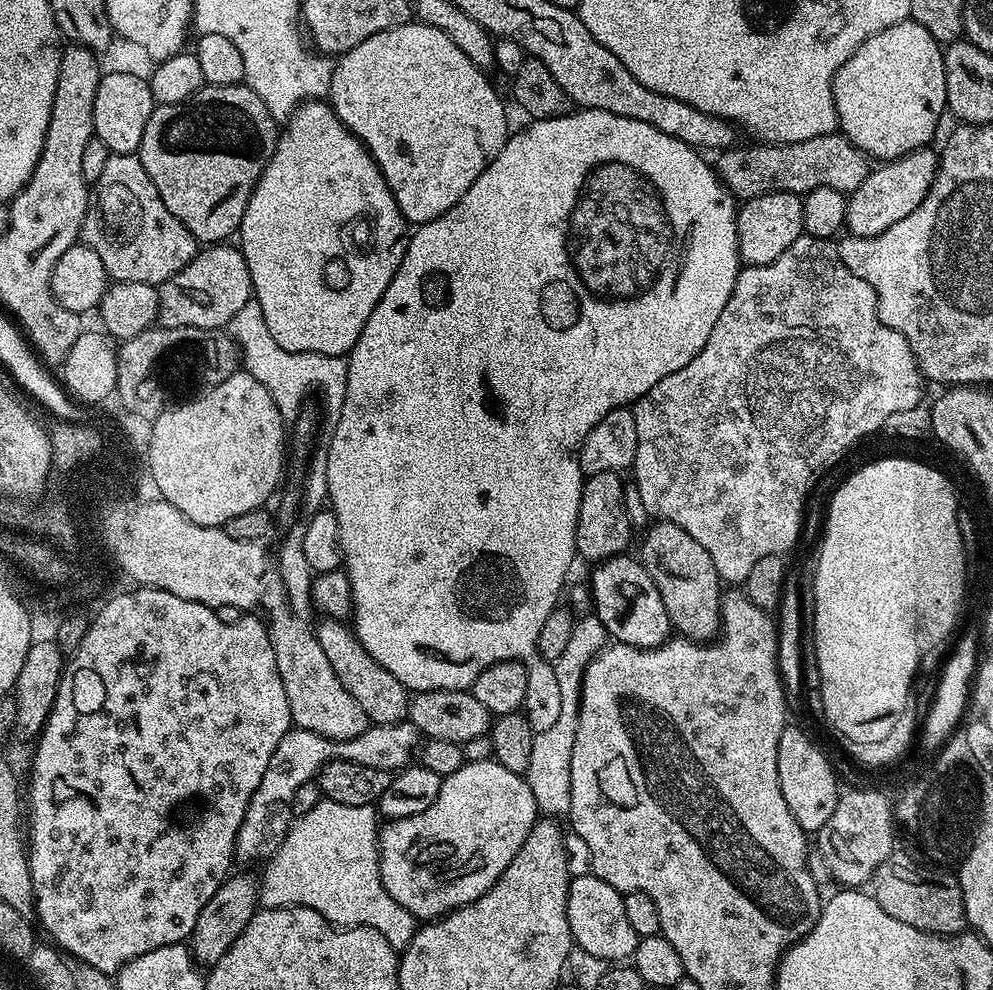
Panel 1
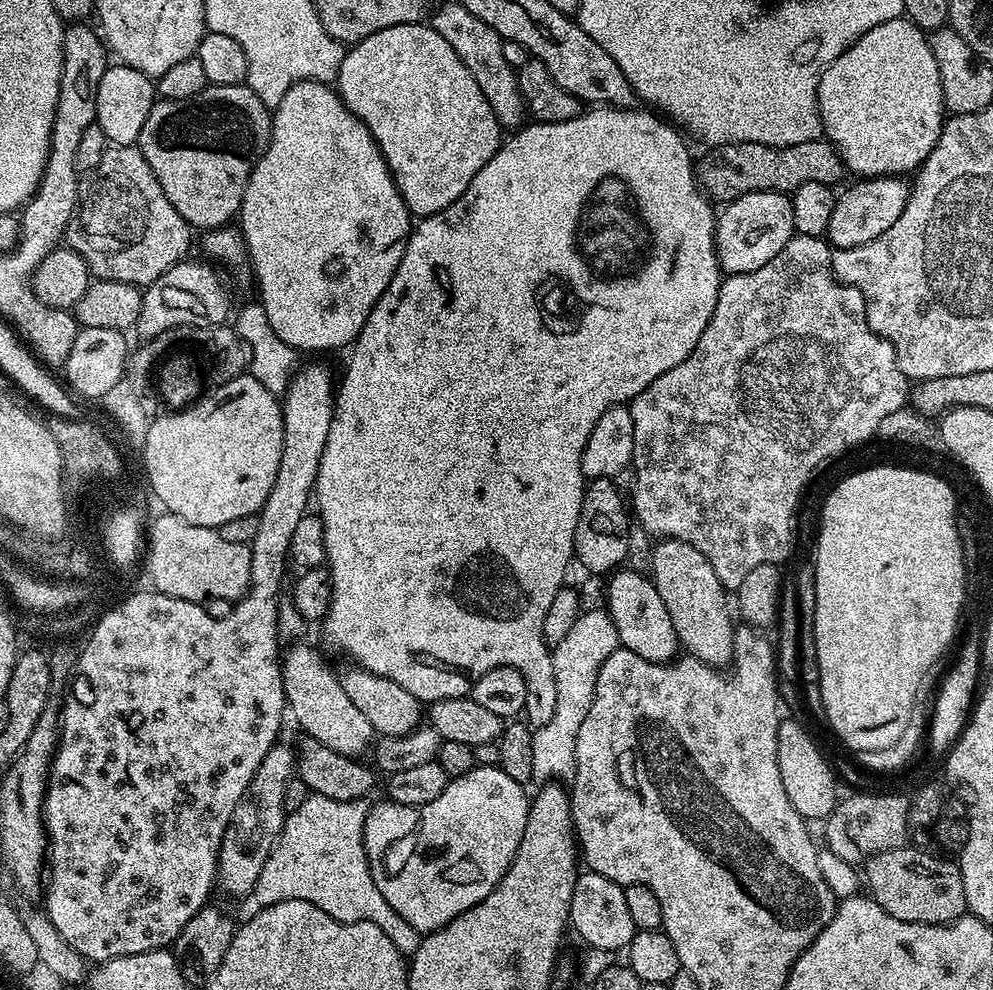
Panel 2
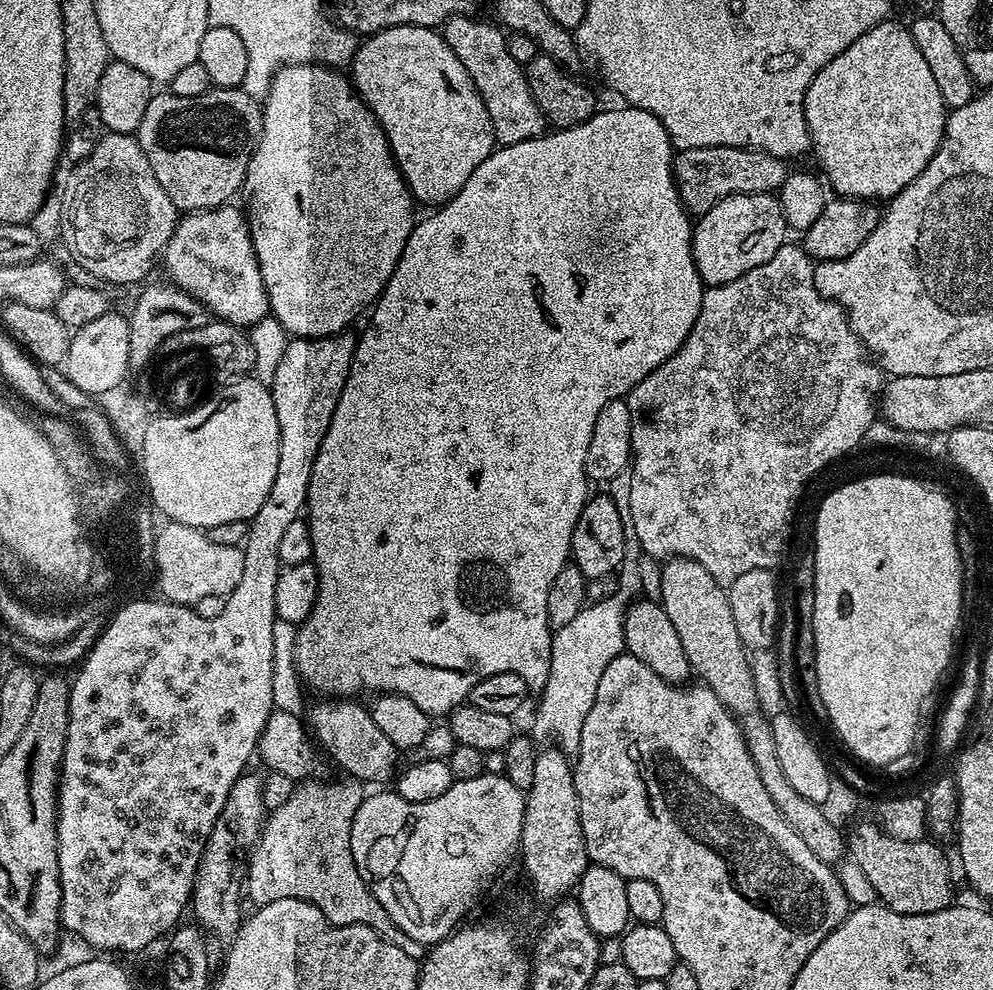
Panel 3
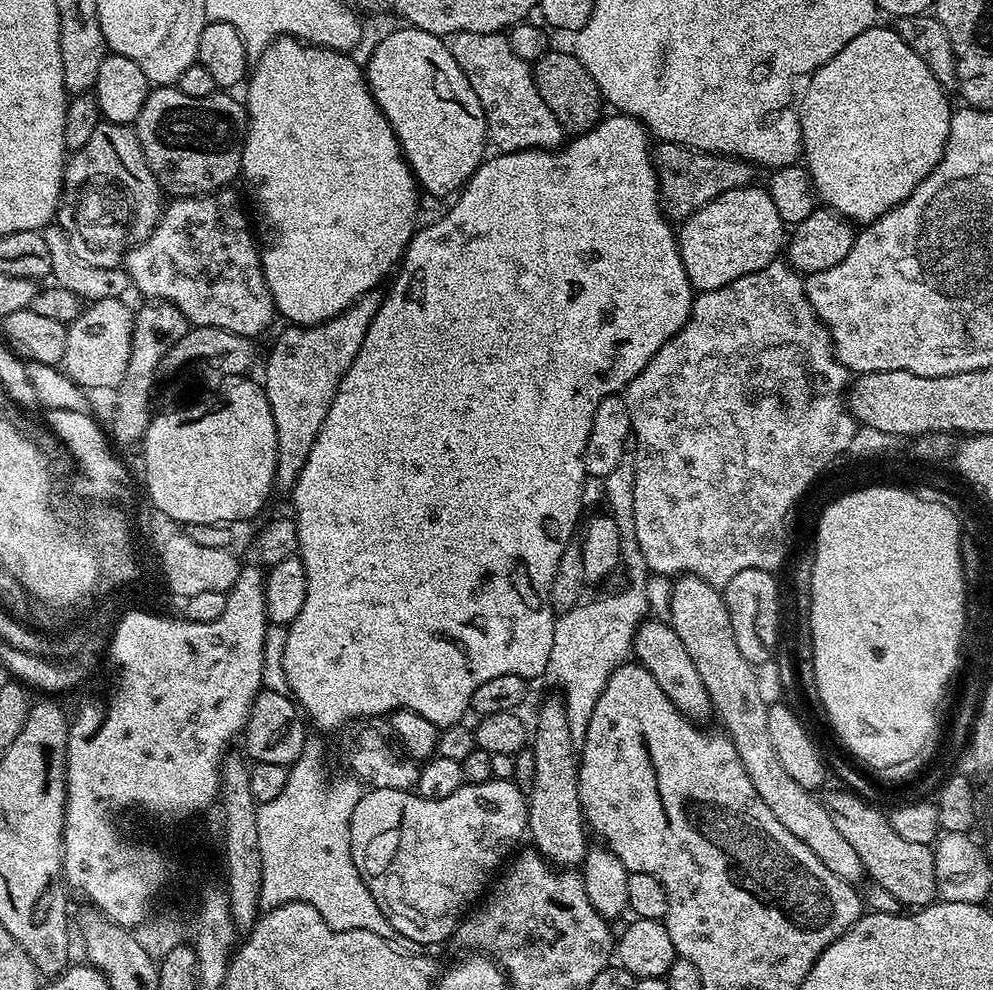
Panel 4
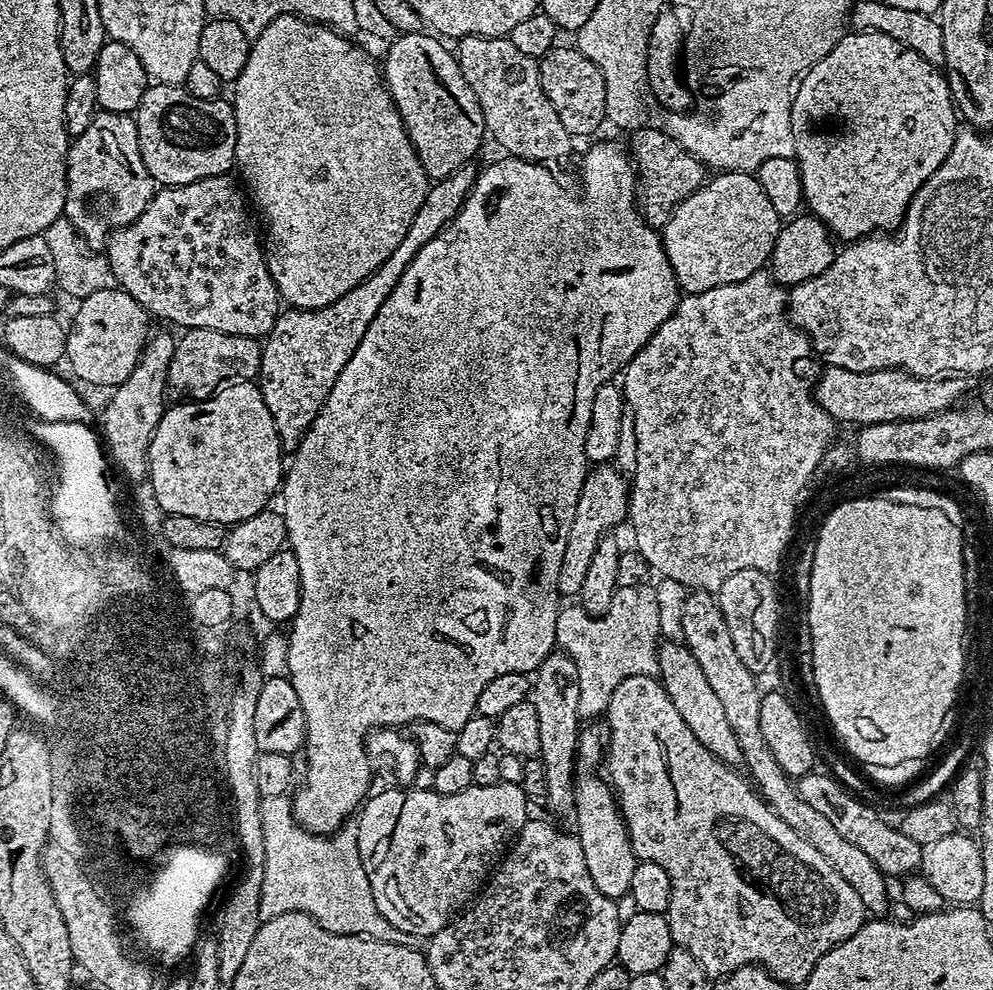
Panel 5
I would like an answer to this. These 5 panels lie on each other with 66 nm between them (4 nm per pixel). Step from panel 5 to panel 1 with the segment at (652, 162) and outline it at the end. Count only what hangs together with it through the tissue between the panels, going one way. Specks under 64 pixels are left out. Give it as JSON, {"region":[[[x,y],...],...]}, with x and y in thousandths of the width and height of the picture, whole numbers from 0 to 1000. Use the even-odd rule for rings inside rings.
{"region":[[[845,132],[828,135],[824,139],[812,139],[812,143],[757,144],[761,145],[754,149],[730,149],[722,157],[725,159],[719,162],[721,177],[733,189],[734,194],[746,203],[780,194],[809,196],[828,188],[857,196],[864,188],[868,188],[876,173],[876,159]]]}

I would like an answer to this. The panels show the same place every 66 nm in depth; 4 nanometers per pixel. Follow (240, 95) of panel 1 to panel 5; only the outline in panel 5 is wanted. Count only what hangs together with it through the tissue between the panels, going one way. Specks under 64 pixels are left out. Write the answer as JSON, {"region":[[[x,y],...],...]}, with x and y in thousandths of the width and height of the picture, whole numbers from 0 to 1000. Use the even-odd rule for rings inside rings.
{"region":[[[150,84],[135,114],[143,164],[158,187],[187,188],[212,178],[228,178],[238,164],[238,120],[229,100],[195,99],[183,87]]]}

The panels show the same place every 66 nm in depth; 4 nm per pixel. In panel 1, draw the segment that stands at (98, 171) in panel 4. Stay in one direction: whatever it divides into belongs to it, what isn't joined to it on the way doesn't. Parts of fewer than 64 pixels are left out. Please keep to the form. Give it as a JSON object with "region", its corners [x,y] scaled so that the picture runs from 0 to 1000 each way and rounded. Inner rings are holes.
{"region":[[[110,157],[107,169],[103,172],[103,180],[99,180],[91,194],[89,211],[81,229],[81,242],[103,261],[103,269],[110,280],[117,285],[147,285],[158,289],[166,287],[179,273],[186,271],[196,261],[199,244],[167,212],[163,200],[159,196],[159,188],[151,184],[151,176],[147,176],[147,168],[143,168],[140,157]]]}

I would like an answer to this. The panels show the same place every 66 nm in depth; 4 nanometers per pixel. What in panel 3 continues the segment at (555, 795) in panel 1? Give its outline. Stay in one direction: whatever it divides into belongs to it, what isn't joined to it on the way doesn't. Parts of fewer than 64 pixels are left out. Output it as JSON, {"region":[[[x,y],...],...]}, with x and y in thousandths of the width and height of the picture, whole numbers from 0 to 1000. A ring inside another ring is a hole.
{"region":[[[632,531],[628,534],[628,567],[622,575],[623,594],[616,604],[609,607],[589,609],[587,616],[579,622],[570,632],[559,635],[556,643],[556,660],[554,661],[554,685],[550,685],[550,693],[543,700],[544,720],[540,723],[541,744],[557,743],[559,755],[563,756],[569,764],[579,766],[586,749],[586,733],[590,730],[590,721],[594,721],[594,713],[598,713],[598,705],[602,701],[602,689],[610,673],[618,669],[628,658],[628,615],[634,607],[645,598],[645,572],[646,567],[640,562],[646,561],[642,539]]]}

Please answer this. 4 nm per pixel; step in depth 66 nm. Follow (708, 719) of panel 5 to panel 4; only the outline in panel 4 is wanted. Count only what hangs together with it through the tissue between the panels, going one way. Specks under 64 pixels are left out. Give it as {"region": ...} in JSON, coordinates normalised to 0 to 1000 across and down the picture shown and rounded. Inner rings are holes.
{"region":[[[665,624],[650,625],[649,629],[642,632],[636,658],[642,670],[657,682],[659,689],[667,693],[667,701],[671,701],[671,705],[679,709],[679,713],[688,723],[698,729],[709,729],[712,723],[718,722],[715,701],[711,701],[707,684],[699,674],[695,661],[691,661],[691,653],[687,653],[683,640],[679,640],[676,629]]]}

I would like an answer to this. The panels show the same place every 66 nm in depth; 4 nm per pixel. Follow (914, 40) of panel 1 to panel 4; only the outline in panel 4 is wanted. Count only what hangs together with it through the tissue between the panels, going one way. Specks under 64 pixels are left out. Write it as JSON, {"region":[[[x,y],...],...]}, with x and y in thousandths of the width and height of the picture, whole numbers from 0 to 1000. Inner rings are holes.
{"region":[[[886,27],[873,28],[868,34],[864,34],[864,38],[857,40],[851,48],[844,51],[844,55],[840,55],[840,59],[836,59],[836,63],[832,63],[827,69],[822,70],[813,82],[815,85],[814,90],[810,93],[810,98],[807,101],[805,98],[804,101],[806,130],[810,144],[808,162],[814,175],[818,178],[818,188],[822,192],[823,199],[833,209],[837,210],[843,218],[848,218],[855,224],[863,224],[862,222],[877,224],[883,222],[885,218],[891,218],[896,211],[905,208],[943,171],[943,166],[951,158],[951,148],[955,145],[957,123],[961,112],[960,106],[955,106],[956,94],[945,83],[945,79],[937,71],[937,67],[933,67],[933,63],[928,63],[925,55],[906,37],[906,33],[902,31],[901,27]]]}

